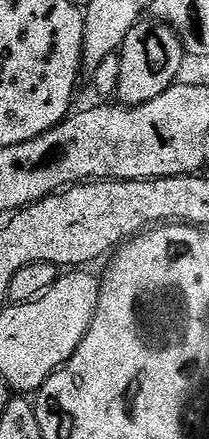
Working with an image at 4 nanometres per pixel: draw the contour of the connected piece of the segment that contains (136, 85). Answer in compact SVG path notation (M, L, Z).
M144 18L133 26L133 30L129 30L123 47L119 49L117 55L120 60L118 103L123 106L144 104L157 98L157 94L165 94L165 90L169 90L172 84L180 79L179 71L183 68L183 60L185 61L185 45L170 24L162 24L160 20L154 18Z

